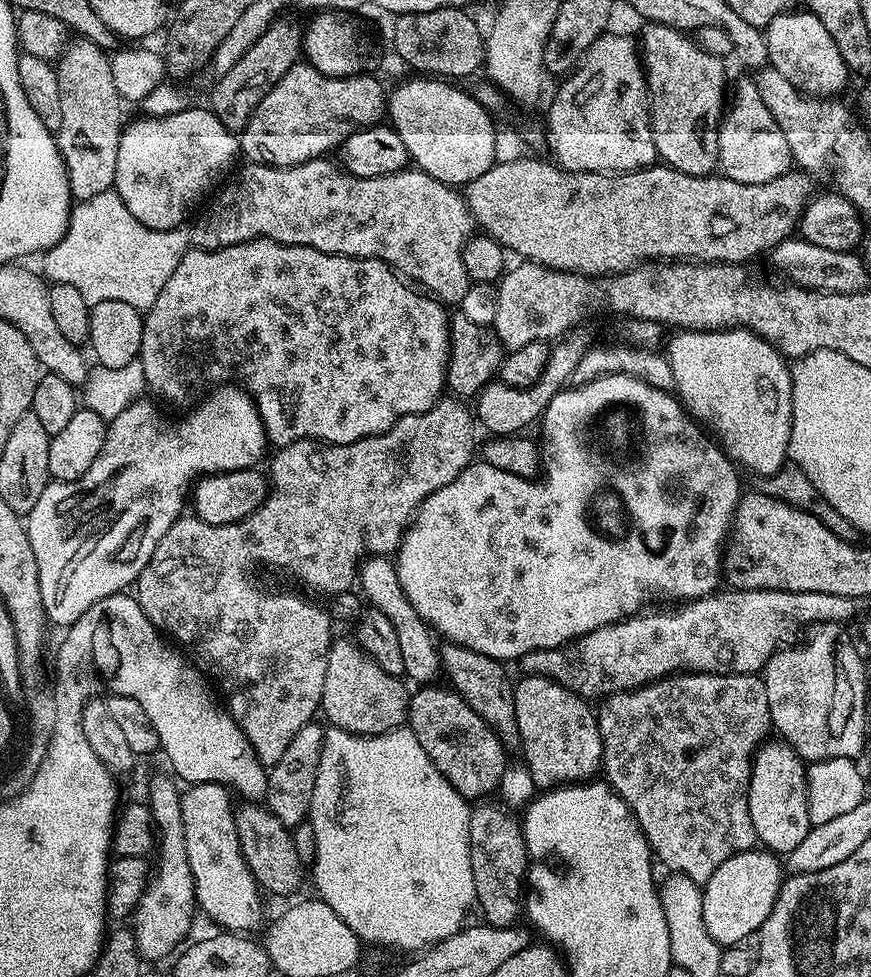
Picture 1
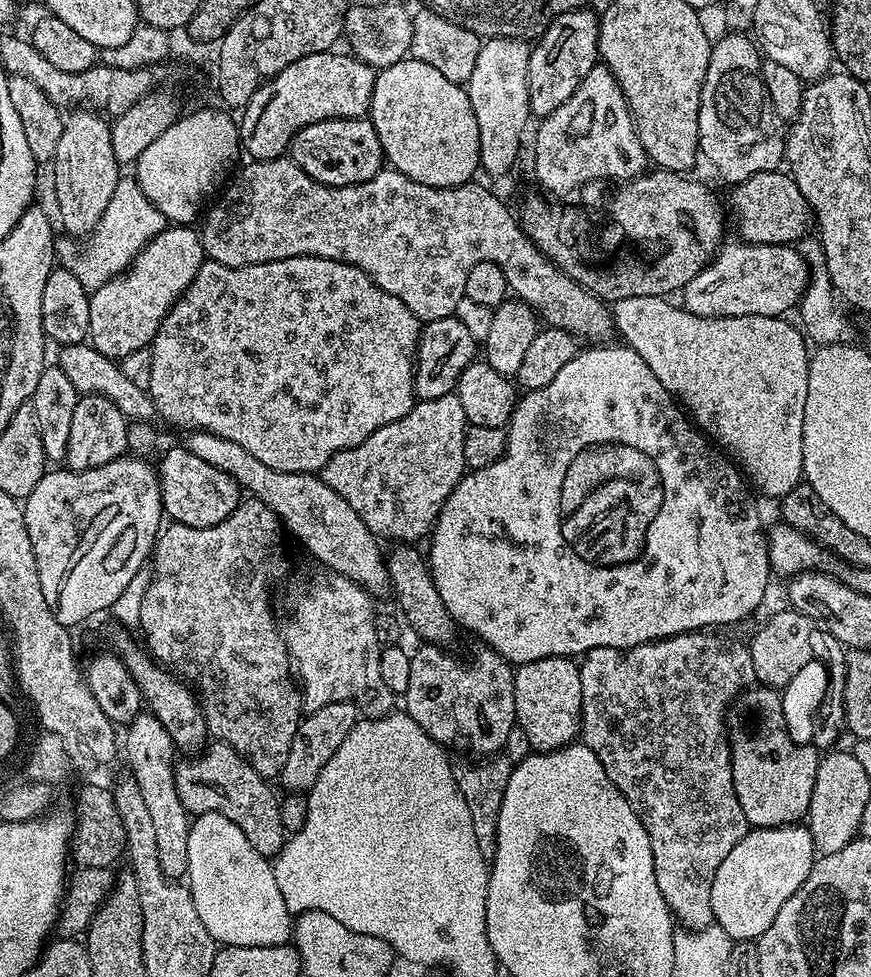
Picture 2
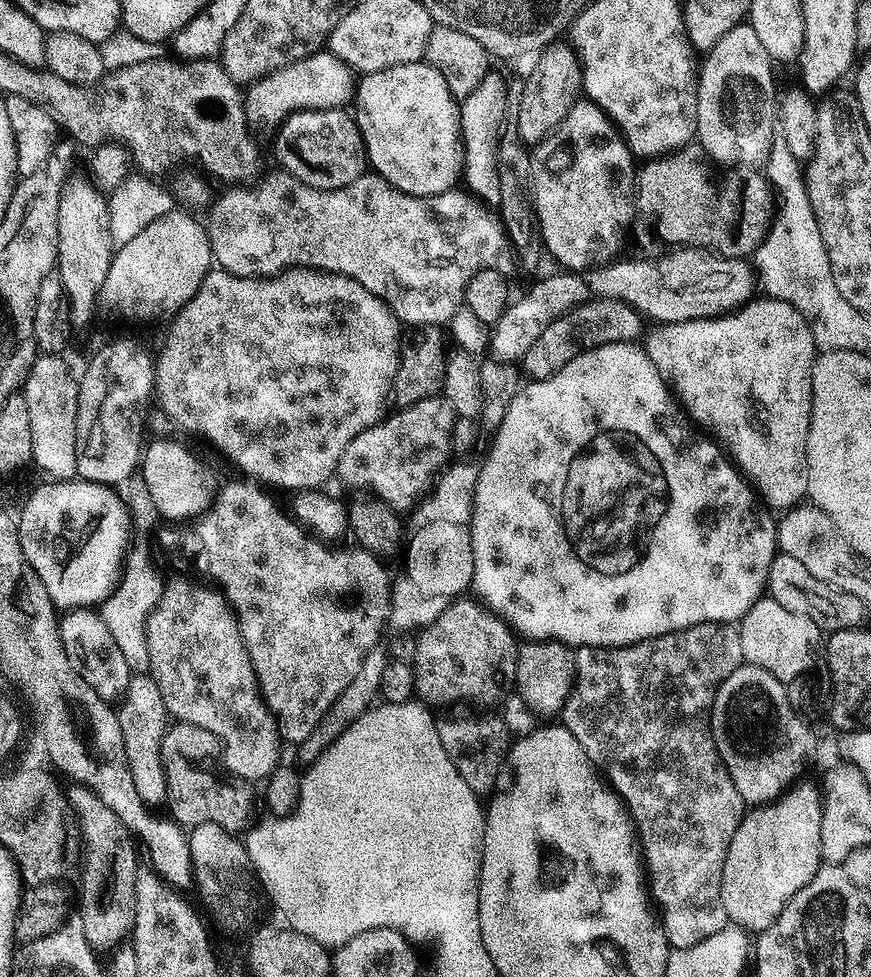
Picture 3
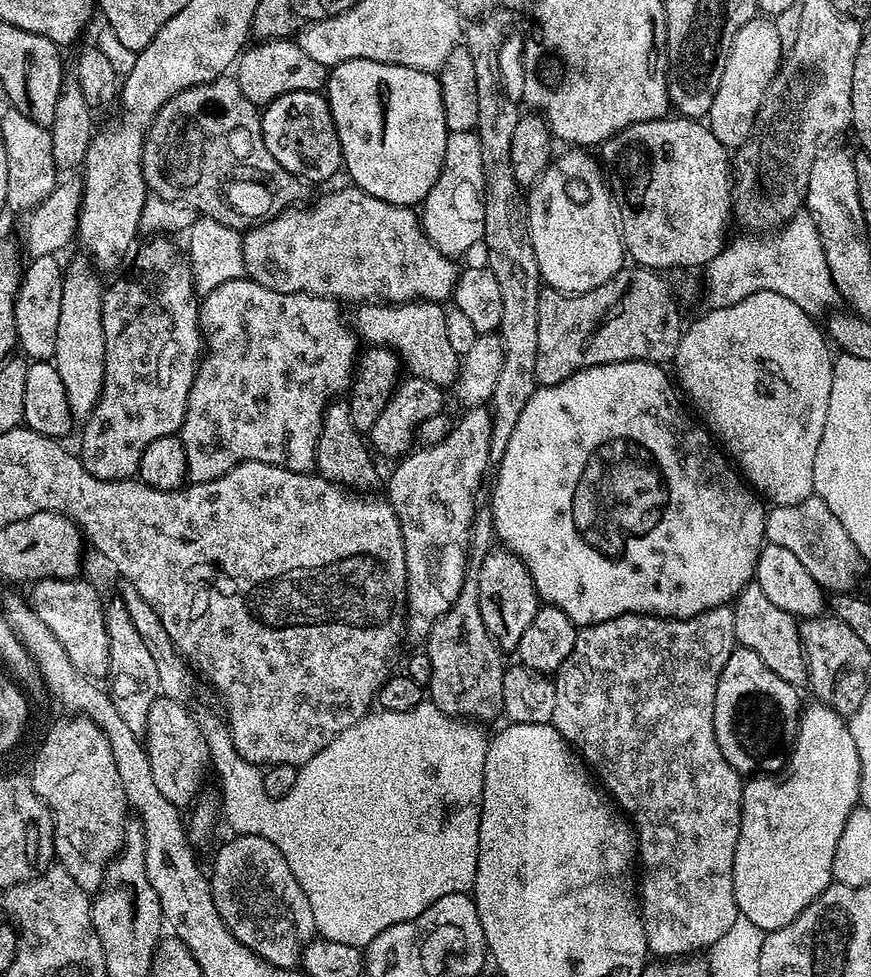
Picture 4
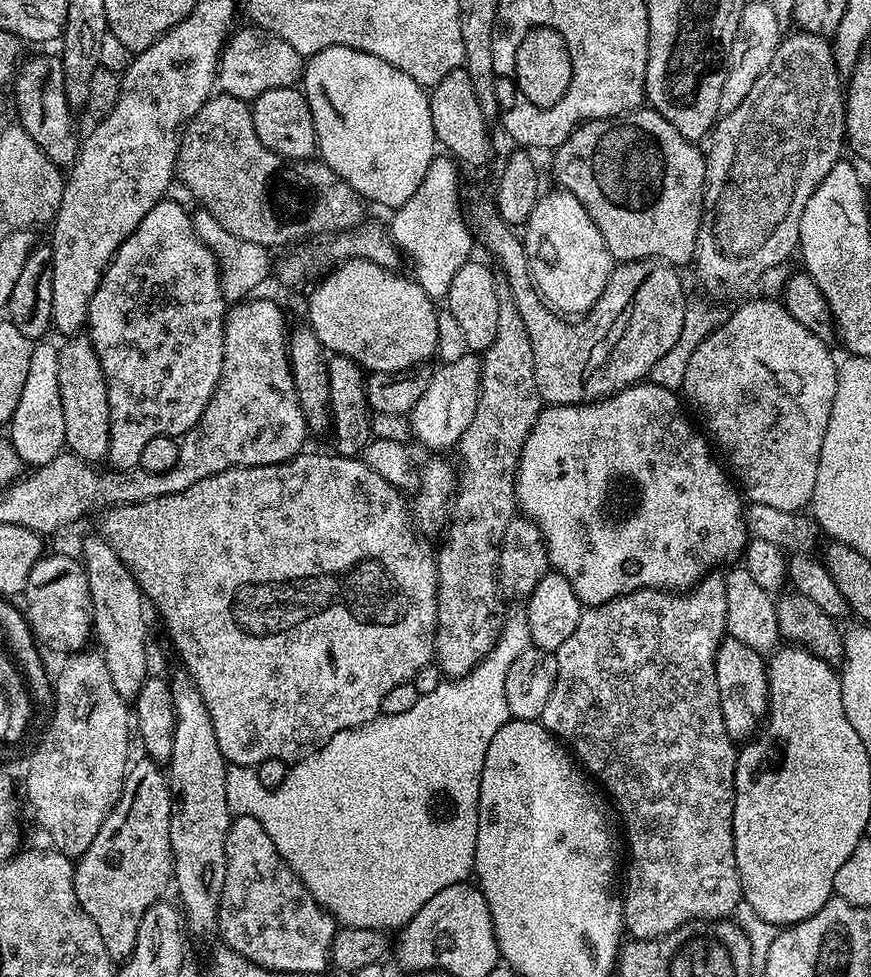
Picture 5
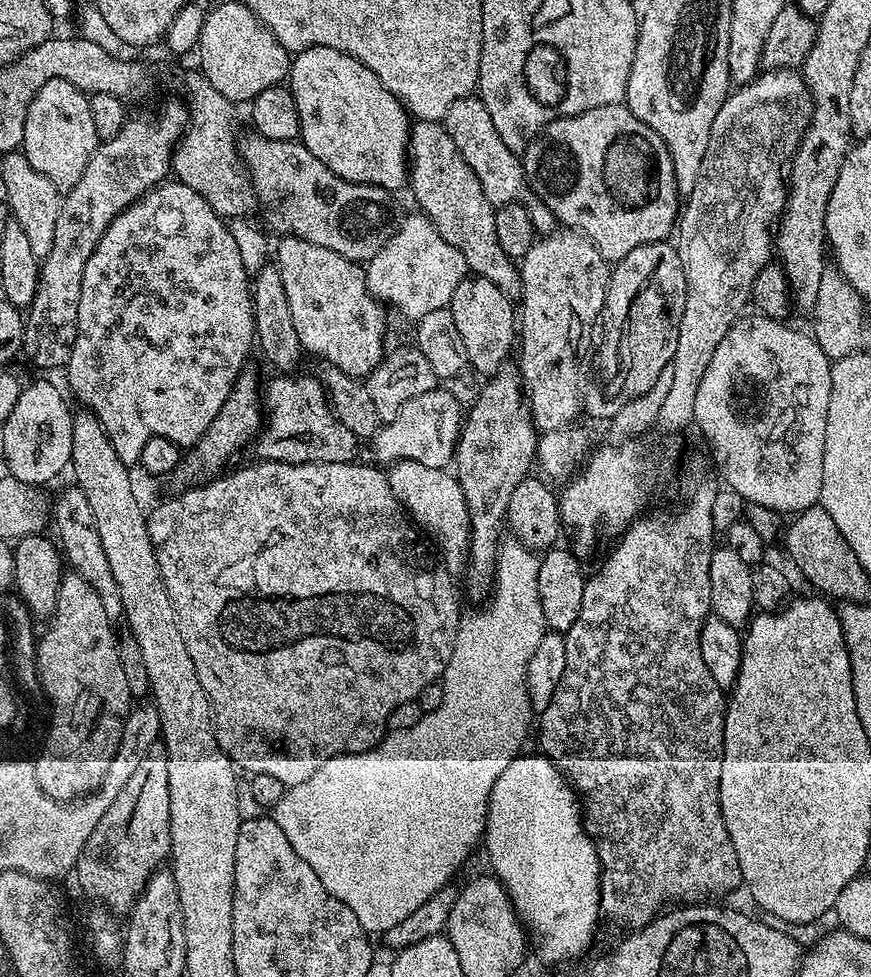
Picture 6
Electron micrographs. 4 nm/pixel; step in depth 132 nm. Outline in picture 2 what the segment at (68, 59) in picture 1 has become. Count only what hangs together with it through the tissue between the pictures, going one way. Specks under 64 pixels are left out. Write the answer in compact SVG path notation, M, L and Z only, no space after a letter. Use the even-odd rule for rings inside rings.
M95 110L73 111L64 121L54 167L59 227L61 224L69 237L87 237L98 226L122 177L122 166L114 158L111 123Z

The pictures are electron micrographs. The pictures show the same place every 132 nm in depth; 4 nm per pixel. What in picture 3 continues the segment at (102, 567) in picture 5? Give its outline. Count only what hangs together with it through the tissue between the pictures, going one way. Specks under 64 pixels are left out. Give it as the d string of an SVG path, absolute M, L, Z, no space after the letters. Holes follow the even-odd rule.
M134 674L118 704L118 726L122 726L122 744L126 746L126 762L138 794L149 806L163 805L166 801L166 774L162 770L162 738L168 729L170 717L158 691L158 682L151 674Z

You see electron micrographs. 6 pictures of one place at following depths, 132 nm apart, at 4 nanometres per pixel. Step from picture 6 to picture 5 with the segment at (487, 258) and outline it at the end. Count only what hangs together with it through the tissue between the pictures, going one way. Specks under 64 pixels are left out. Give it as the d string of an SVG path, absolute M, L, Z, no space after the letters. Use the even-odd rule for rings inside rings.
M480 196L472 199L471 202L467 203L466 216L475 241L479 245L482 243L488 247L492 251L493 258L500 263L501 269L499 268L499 271L507 279L514 304L518 306L518 314L522 314L522 322L526 322L526 334L530 334L530 350L534 350L534 382L538 386L541 401L548 406L585 403L586 389L584 388L584 380L580 378L582 360L576 360L578 358L578 352L576 352L576 323L549 307L540 291L536 289L536 283L532 280L532 271L528 269L528 256L525 253L523 239L517 233L516 236L512 233L515 232L513 225L507 224L497 214L495 203L491 199L486 200Z

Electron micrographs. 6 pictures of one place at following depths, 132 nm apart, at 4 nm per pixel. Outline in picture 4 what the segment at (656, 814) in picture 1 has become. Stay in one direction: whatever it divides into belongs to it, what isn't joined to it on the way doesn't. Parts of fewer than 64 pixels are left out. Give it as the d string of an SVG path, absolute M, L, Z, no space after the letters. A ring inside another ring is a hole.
M728 606L711 608L698 613L697 616L687 616L685 620L654 616L647 612L627 612L606 622L583 625L576 633L574 650L570 658L566 658L566 662L562 662L562 666L554 674L556 693L551 723L562 734L562 738L574 746L575 751L582 757L585 765L595 773L598 780L600 775L599 783L607 789L611 799L625 813L630 814L630 823L638 837L638 864L642 869L642 875L638 880L638 907L641 916L644 917L649 953L656 958L682 958L687 954L695 953L692 952L695 948L707 949L714 942L718 942L718 938L722 938L722 934L726 934L730 926L734 926L738 915L732 879L745 781L741 773L736 772L734 766L726 762L726 758L722 758L722 750L714 734L714 694L722 670L726 666L726 658L730 658L735 647L737 643L734 634L734 614Z

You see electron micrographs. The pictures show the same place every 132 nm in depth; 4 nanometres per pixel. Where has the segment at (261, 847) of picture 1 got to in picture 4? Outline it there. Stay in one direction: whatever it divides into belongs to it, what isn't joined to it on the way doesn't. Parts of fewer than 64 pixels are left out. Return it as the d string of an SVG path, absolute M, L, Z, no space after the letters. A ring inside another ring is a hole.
M160 695L154 706L150 706L150 714L146 718L148 729L142 737L144 749L150 758L150 774L154 777L162 798L181 810L187 809L201 795L204 775L210 772L208 743L195 715L188 710L177 700Z

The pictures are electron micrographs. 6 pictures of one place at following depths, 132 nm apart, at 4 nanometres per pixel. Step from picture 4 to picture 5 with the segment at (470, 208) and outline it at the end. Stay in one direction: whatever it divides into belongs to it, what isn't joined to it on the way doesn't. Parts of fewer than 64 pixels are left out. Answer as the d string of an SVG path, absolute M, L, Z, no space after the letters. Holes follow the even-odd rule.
M438 154L430 162L430 170L426 170L426 178L422 178L422 186L414 190L410 202L406 202L401 208L391 213L392 228L390 224L390 235L401 253L404 252L416 263L414 279L426 290L426 294L433 298L444 298L448 295L450 282L454 282L454 274L473 255L474 237L469 221L466 219L466 208L460 205L460 172L457 161L448 154Z

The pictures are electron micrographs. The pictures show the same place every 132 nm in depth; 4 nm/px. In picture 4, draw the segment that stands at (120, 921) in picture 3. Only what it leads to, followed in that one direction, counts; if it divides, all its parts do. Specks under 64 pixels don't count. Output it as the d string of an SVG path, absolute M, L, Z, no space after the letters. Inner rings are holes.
M83 721L68 726L64 732L72 732L74 740L48 740L48 744L45 744L36 765L36 788L56 808L57 818L52 825L55 859L59 867L65 868L84 892L95 894L104 885L106 870L124 844L130 805L122 790L122 778L118 778L118 766L114 766L114 754L108 739ZM56 742L62 742L70 748L54 748Z

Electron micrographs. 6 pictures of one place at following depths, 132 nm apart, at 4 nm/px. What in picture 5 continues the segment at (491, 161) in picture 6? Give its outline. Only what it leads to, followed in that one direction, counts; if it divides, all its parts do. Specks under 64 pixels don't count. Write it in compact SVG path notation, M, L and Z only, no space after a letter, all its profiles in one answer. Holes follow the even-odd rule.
M455 68L442 82L430 92L430 118L434 122L436 139L442 145L445 153L451 154L461 165L473 164L480 168L492 156L492 140L488 137L489 117L482 114L482 106L478 106L478 94L474 94L474 82L470 82L470 74L465 68Z

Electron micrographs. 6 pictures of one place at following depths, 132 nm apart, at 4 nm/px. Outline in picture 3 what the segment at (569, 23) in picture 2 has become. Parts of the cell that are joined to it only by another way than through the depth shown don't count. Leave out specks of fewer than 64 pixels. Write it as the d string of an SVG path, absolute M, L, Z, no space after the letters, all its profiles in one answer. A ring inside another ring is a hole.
M557 42L548 45L535 57L536 65L520 92L514 119L522 142L529 146L540 144L570 114L570 110L582 96L580 63L571 47Z

